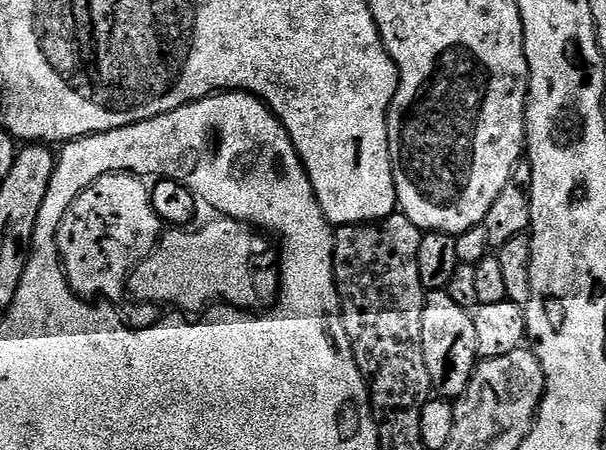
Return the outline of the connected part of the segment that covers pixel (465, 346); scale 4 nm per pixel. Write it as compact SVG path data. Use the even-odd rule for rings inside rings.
M432 290L424 297L421 316L421 340L425 352L425 368L429 368L431 389L440 399L460 398L480 361L477 352L477 328L471 310L461 308L446 290Z

